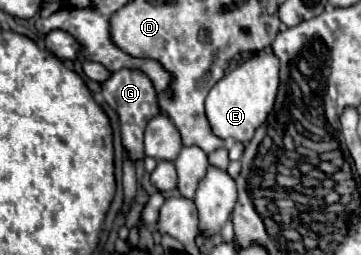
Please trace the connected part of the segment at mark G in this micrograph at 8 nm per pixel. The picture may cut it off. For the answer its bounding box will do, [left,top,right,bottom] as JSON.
[100,69,158,159]

